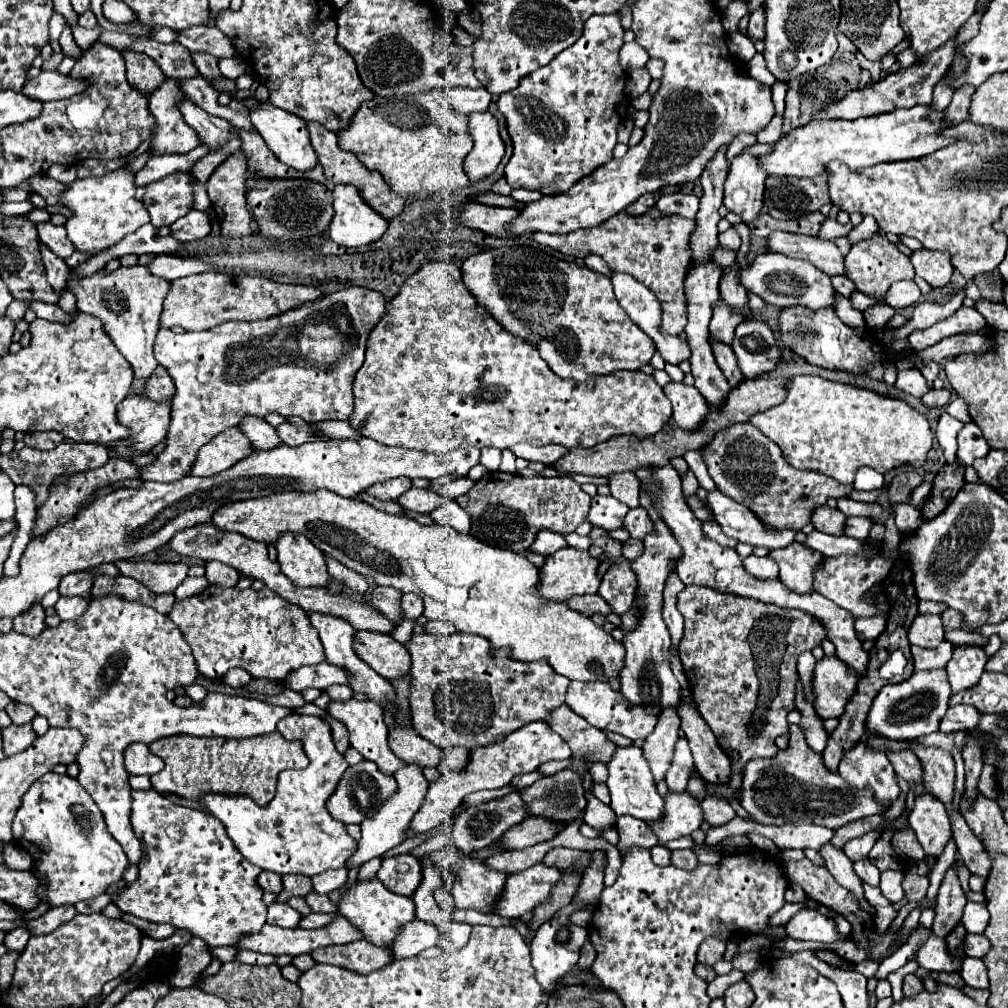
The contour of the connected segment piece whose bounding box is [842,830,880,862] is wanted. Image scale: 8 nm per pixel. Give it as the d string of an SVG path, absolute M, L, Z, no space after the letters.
M878 830L876 832L868 832L868 834L860 836L860 838L852 838L850 842L846 842L846 846L842 850L846 852L848 858L852 858L856 862L856 860L868 858L868 852L872 850L872 846L874 846L874 842L878 838L880 838L880 832Z

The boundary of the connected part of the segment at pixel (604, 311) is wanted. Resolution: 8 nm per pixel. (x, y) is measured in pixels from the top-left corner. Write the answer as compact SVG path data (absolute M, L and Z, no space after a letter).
M502 246L472 254L462 264L470 294L510 334L538 348L560 378L596 380L616 370L640 370L654 356L650 336L634 326L614 298L610 278L532 246Z

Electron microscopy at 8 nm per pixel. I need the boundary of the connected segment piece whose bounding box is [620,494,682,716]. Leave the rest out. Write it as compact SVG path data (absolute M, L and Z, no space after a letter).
M640 494L640 506L648 510L650 518L656 522L654 532L650 532L642 542L646 546L644 554L632 562L632 570L638 576L638 588L636 594L642 596L642 616L638 622L638 628L634 632L628 632L624 636L626 646L626 664L620 672L620 692L634 702L634 706L644 704L650 708L652 714L662 714L666 706L678 706L680 704L680 684L674 678L670 664L668 664L668 648L670 648L670 632L662 620L662 590L666 584L666 578L670 574L670 562L678 560L682 556L682 548L678 546L676 538L670 534L668 526L662 522L658 512L652 508L652 500L646 494Z

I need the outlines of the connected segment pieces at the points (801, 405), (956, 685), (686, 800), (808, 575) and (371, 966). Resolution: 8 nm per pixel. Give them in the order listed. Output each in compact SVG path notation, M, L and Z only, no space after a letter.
M822 376L790 378L784 402L762 414L754 414L750 424L784 450L790 466L822 472L840 484L852 484L856 470L862 466L870 466L882 474L902 464L920 468L934 440L928 420L904 400L830 382Z
M962 644L954 648L954 656L946 666L948 678L950 678L951 692L960 692L972 686L968 678L980 678L986 664L986 652L982 646L974 644Z
M670 794L664 798L664 814L658 822L648 822L658 836L658 844L666 844L674 838L688 836L702 824L700 804L688 794Z
M800 542L772 550L768 556L778 564L782 584L796 594L808 594L814 590L814 570L826 560L822 552L816 552Z
M356 940L344 946L318 948L312 952L312 958L316 962L334 964L358 974L370 974L392 962L390 952L386 948L378 948L366 940Z

